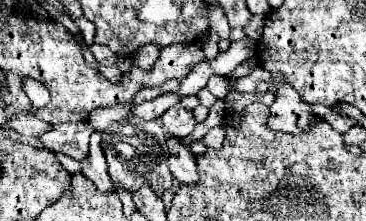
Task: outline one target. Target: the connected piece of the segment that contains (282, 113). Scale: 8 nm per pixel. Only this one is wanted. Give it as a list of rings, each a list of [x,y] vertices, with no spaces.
[[[283,73],[273,75],[273,83],[275,83],[275,101],[271,107],[269,127],[277,131],[301,133],[315,117],[311,113],[309,103],[301,99],[301,95],[289,85]]]

